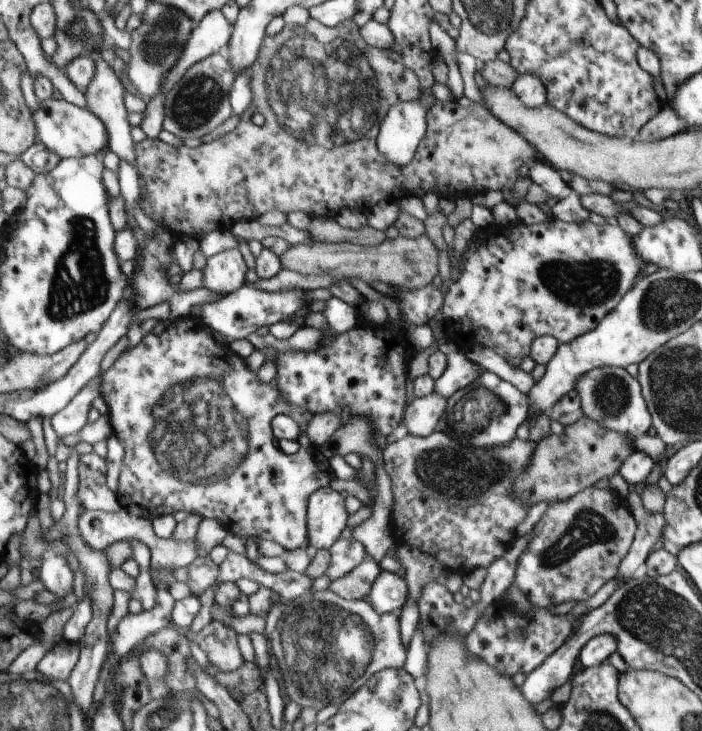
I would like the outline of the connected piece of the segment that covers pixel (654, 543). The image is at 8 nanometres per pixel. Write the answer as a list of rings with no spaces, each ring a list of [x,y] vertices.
[[[628,492],[626,499],[629,501],[629,508],[632,508],[633,516],[638,524],[636,538],[627,555],[624,556],[618,571],[613,579],[623,582],[645,562],[647,555],[653,551],[661,542],[662,530],[664,527],[664,516],[662,513],[651,514],[645,510],[639,495]]]

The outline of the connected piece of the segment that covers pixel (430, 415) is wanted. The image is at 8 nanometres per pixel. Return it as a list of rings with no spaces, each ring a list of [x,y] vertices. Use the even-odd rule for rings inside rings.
[[[433,392],[425,397],[415,397],[405,408],[405,416],[402,420],[408,434],[424,437],[435,431],[435,425],[439,422],[438,418],[445,410],[446,400],[440,394]]]

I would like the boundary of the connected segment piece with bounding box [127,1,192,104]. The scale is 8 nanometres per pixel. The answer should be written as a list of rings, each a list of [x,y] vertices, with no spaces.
[[[148,1],[146,10],[143,12],[142,24],[132,30],[130,35],[130,62],[127,66],[128,78],[137,89],[137,96],[145,102],[159,90],[162,78],[172,64],[178,59],[179,53],[185,44],[185,39],[191,32],[191,20],[183,11],[171,8],[167,5]]]

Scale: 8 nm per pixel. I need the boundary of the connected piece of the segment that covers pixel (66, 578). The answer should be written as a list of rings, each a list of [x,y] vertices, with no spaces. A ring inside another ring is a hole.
[[[48,555],[44,558],[42,567],[37,574],[44,588],[53,592],[58,600],[63,600],[73,592],[75,574],[69,568],[69,562],[62,555]]]

